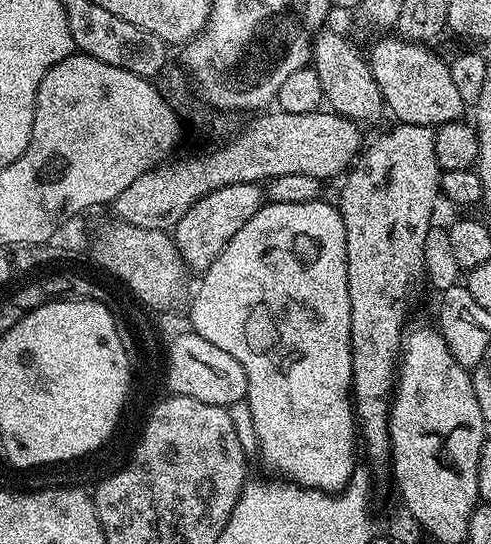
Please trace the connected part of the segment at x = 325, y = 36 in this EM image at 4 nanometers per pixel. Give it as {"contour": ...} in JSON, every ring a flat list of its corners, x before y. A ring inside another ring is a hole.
{"contour":[[320,30,311,44,310,66,321,77,321,89,326,106,336,115,352,119,354,123,375,123,385,115,383,94,371,72,368,56,363,55,339,31]]}

